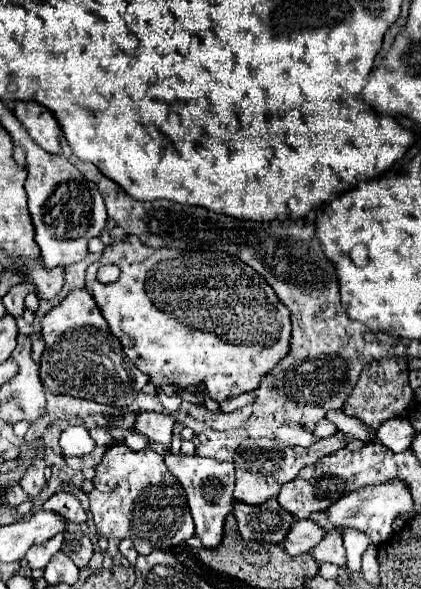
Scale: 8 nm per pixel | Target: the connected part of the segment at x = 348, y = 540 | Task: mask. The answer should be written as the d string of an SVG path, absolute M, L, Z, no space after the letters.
M342 529L342 537L344 537L346 553L348 553L348 563L346 565L348 565L350 571L358 571L362 553L368 549L372 539L366 533L360 533L358 529Z

